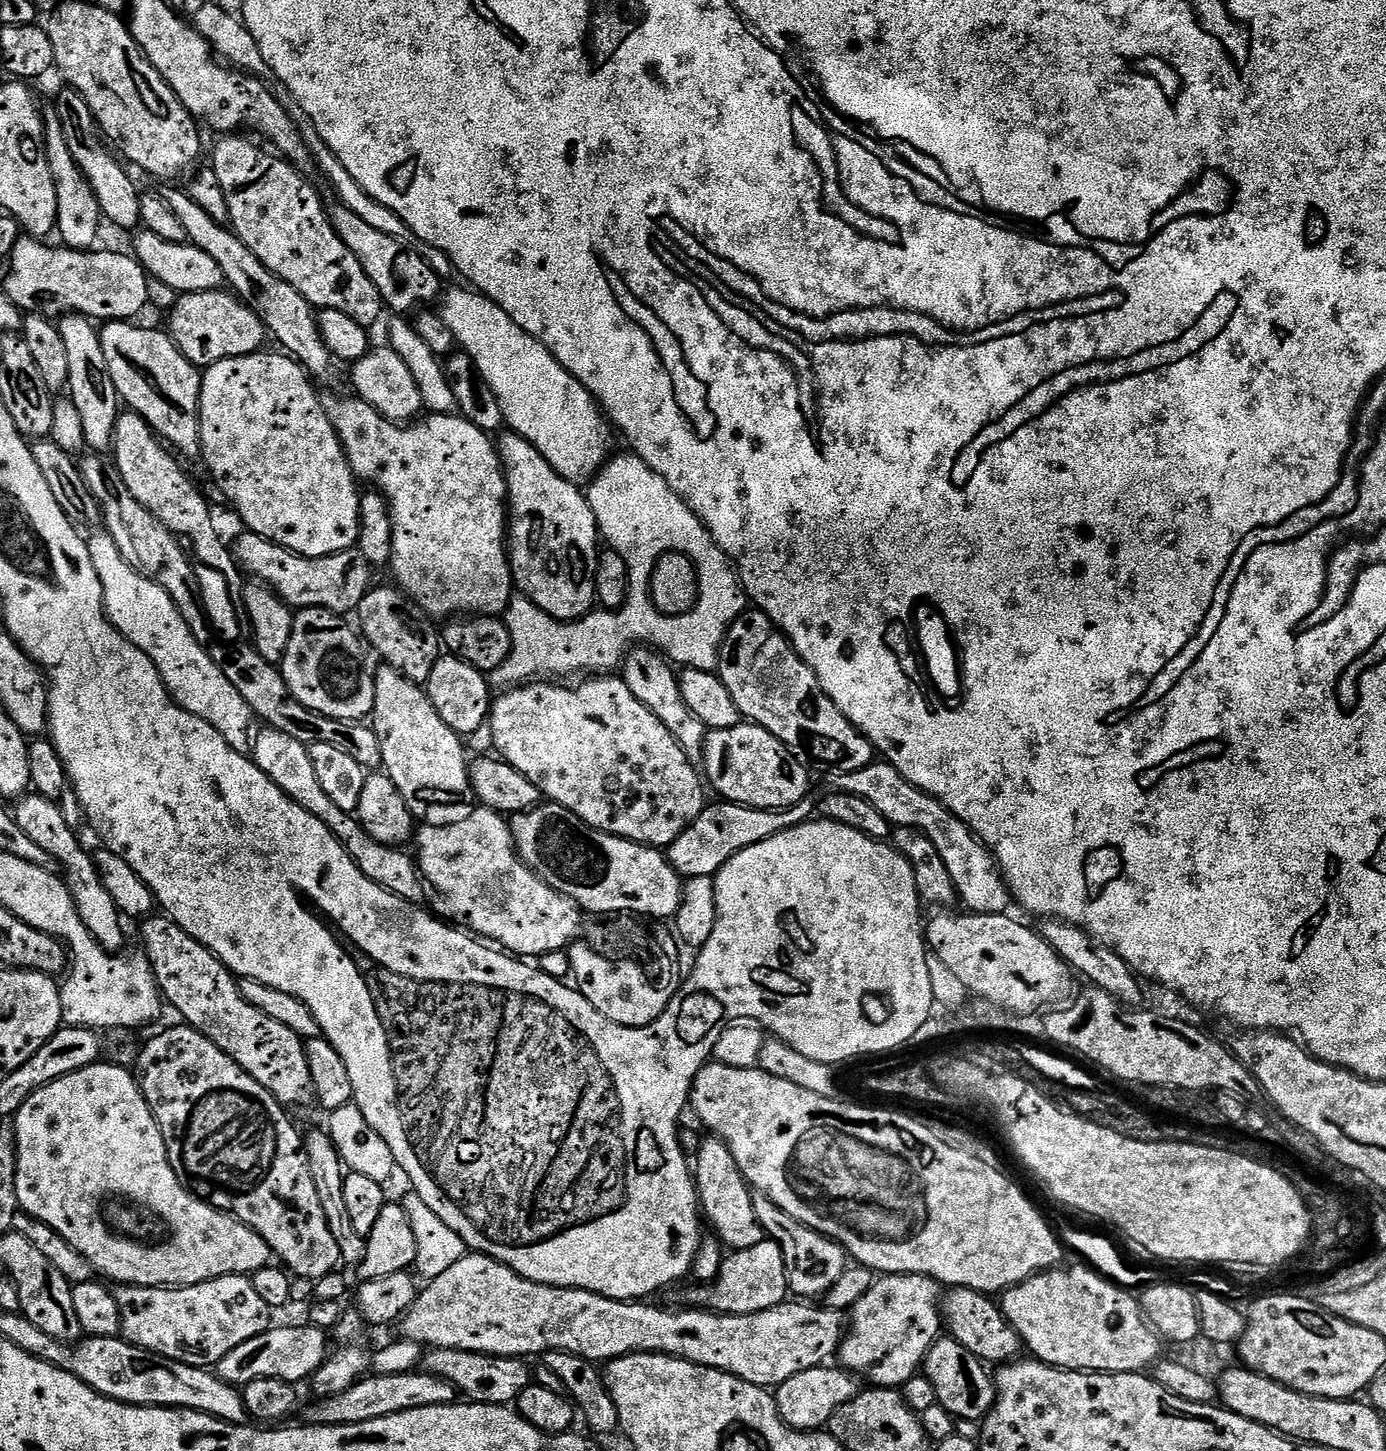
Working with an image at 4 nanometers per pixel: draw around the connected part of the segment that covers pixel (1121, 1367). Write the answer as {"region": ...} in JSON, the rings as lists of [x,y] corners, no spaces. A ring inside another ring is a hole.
{"region":[[[1057,1266],[1049,1268],[1047,1272],[1038,1272],[1028,1280],[1023,1280],[1013,1288],[1008,1289],[1002,1296],[1002,1311],[1007,1320],[1012,1323],[1016,1333],[1020,1335],[1023,1347],[1028,1348],[1035,1359],[1041,1360],[1044,1364],[1051,1364],[1054,1368],[1070,1368],[1073,1372],[1138,1372],[1143,1373],[1151,1369],[1161,1359],[1160,1344],[1161,1337],[1152,1331],[1147,1320],[1144,1319],[1144,1312],[1140,1308],[1140,1301],[1129,1289],[1103,1277],[1091,1267],[1064,1268]]]}

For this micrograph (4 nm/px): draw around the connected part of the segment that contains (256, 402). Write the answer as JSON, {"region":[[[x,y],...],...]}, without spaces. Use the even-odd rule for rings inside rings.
{"region":[[[261,350],[253,352],[250,356],[226,358],[222,362],[203,369],[200,377],[200,456],[202,461],[204,460],[205,466],[212,471],[212,480],[220,487],[221,494],[236,507],[237,514],[244,519],[243,527],[247,531],[255,532],[286,551],[307,556],[310,559],[332,556],[348,549],[355,549],[360,538],[362,492],[361,489],[356,489],[358,481],[352,475],[352,468],[348,464],[344,448],[340,445],[340,436],[334,430],[334,426],[326,414],[321,393],[316,393],[317,385],[314,383],[313,377],[309,376],[302,365],[293,360],[291,356],[281,354],[279,351],[276,351],[277,353],[268,351]]]}

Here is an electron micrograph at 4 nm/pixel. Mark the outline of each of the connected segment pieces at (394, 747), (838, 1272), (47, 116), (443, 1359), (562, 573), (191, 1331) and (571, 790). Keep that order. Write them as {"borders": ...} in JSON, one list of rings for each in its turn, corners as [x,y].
{"borders":[[[[381,663],[379,667],[375,669],[376,685],[370,726],[382,746],[383,771],[394,782],[394,786],[398,786],[398,794],[402,794],[413,817],[420,818],[426,815],[428,804],[460,804],[463,800],[475,801],[470,756],[464,753],[465,741],[457,732],[450,730],[450,726],[442,722],[442,718],[438,718],[438,710],[434,710],[427,691],[421,685],[410,682],[389,664]]],[[[753,1191],[754,1214],[762,1226],[767,1239],[778,1242],[782,1250],[782,1258],[786,1262],[786,1278],[788,1279],[788,1290],[796,1298],[824,1298],[829,1290],[841,1278],[844,1270],[849,1267],[850,1257],[844,1247],[837,1240],[815,1232],[810,1226],[790,1218],[786,1210],[782,1210],[766,1194]]],[[[45,107],[43,114],[46,158],[50,162],[50,174],[54,178],[54,190],[58,198],[55,231],[58,236],[60,232],[59,243],[63,247],[87,252],[97,247],[96,239],[100,236],[102,217],[98,206],[98,198],[94,194],[88,179],[81,174],[78,162],[74,162],[74,154],[70,154],[70,146],[66,146],[62,122],[58,122],[55,107]]],[[[433,1348],[423,1357],[423,1371],[448,1380],[456,1387],[461,1397],[474,1404],[511,1405],[533,1383],[534,1372],[527,1368],[523,1359],[514,1356],[487,1356],[481,1352]]],[[[507,434],[498,440],[500,462],[508,482],[510,519],[506,524],[506,547],[510,553],[515,587],[533,600],[543,612],[556,620],[579,620],[593,611],[596,599],[596,558],[598,529],[596,515],[588,505],[588,497],[572,481],[562,478],[546,462],[546,458],[521,436]]],[[[223,1276],[185,1288],[120,1286],[115,1293],[122,1314],[123,1339],[148,1352],[199,1368],[211,1369],[230,1350],[258,1338],[274,1324],[273,1309],[262,1302],[247,1276]]],[[[600,674],[585,680],[588,681],[578,685],[577,688],[563,688],[560,685],[563,683],[560,682],[529,682],[509,687],[503,694],[497,695],[490,709],[490,728],[492,724],[492,740],[500,751],[497,752],[499,759],[514,766],[514,770],[526,774],[526,778],[530,778],[530,782],[538,786],[541,797],[547,798],[551,803],[562,805],[578,818],[582,818],[582,822],[586,822],[591,828],[608,832],[611,836],[621,836],[623,840],[632,840],[635,844],[646,844],[661,850],[667,849],[668,845],[674,842],[674,838],[678,838],[682,830],[689,828],[706,807],[705,781],[697,765],[686,758],[682,746],[674,742],[674,734],[670,734],[670,730],[666,730],[666,726],[662,726],[662,722],[658,722],[658,718],[654,718],[654,714],[650,714],[650,710],[646,710],[646,706],[642,706],[638,698],[634,698],[634,694],[630,694],[630,686],[626,686],[626,682],[619,675]]]]}

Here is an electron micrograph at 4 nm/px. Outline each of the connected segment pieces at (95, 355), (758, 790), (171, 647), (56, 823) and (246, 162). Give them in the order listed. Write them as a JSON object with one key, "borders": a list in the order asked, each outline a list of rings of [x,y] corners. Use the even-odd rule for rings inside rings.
{"borders":[[[[65,315],[59,321],[58,327],[62,334],[62,342],[66,345],[66,359],[70,361],[66,392],[82,418],[86,445],[93,453],[107,453],[112,447],[114,426],[122,411],[122,401],[114,386],[114,378],[110,378],[106,354],[102,354],[102,342],[97,325],[85,316]]],[[[751,722],[711,729],[704,737],[702,770],[711,791],[713,788],[721,801],[730,804],[745,804],[751,808],[789,808],[802,802],[810,792],[809,769],[804,761],[798,759],[781,740],[774,738],[774,734]]],[[[89,535],[87,542],[90,558],[94,558],[94,570],[98,570],[98,578],[102,582],[108,621],[130,643],[138,646],[138,650],[142,650],[154,666],[158,666],[158,674],[179,708],[202,718],[202,722],[210,722],[210,726],[214,726],[214,730],[218,730],[218,734],[222,734],[234,750],[247,753],[254,739],[254,717],[250,706],[246,706],[246,698],[234,690],[214,658],[210,658],[208,649],[196,643],[170,594],[166,594],[162,586],[135,572],[109,536],[99,535]]],[[[29,794],[19,801],[14,808],[17,825],[40,849],[52,854],[62,869],[63,879],[74,898],[74,906],[78,906],[78,918],[82,918],[82,926],[94,934],[94,938],[107,952],[119,953],[125,947],[124,924],[120,911],[114,906],[114,898],[110,898],[106,886],[96,869],[93,853],[87,852],[80,845],[74,829],[68,825],[61,805],[55,800],[47,800],[35,794]],[[17,807],[17,808],[16,808]],[[124,923],[124,924],[123,924]],[[121,947],[121,948],[120,948]]],[[[228,134],[217,139],[220,141],[212,152],[210,164],[210,171],[218,174],[222,194],[226,194],[228,224],[232,231],[258,257],[262,266],[269,268],[278,278],[290,282],[290,286],[294,286],[294,290],[298,290],[298,294],[302,294],[313,309],[342,310],[342,314],[360,324],[372,326],[382,309],[378,290],[374,282],[370,282],[366,270],[362,270],[356,255],[340,240],[332,226],[329,209],[320,205],[311,182],[300,173],[303,171],[299,167],[293,166],[283,155],[263,152],[254,141],[244,136],[247,135]]]]}

